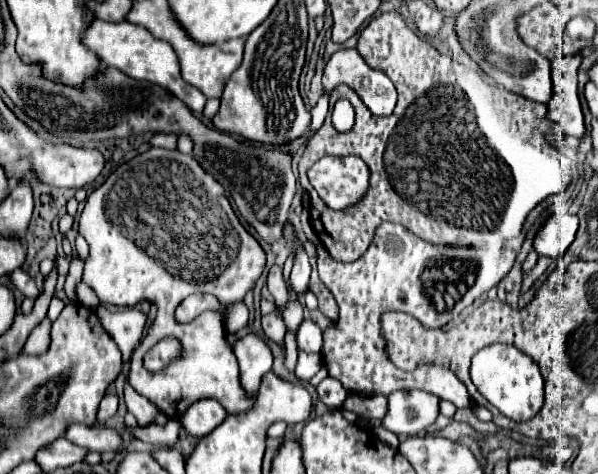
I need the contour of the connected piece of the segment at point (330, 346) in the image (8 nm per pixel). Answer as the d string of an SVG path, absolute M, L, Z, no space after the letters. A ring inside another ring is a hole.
M303 207L302 233L315 245L319 277L339 307L337 323L323 333L323 359L329 369L329 377L339 379L345 389L359 395L389 395L399 389L423 389L445 401L451 401L455 407L471 407L467 387L449 367L441 366L438 374L433 374L433 363L425 363L415 371L397 369L385 353L379 317L385 311L403 311L419 319L425 327L439 329L509 273L515 263L515 251L433 245L415 237L415 233L407 231L403 225L381 223L375 231L375 241L361 259L353 263L339 263L329 257L318 236L314 236L316 231L309 215L307 207ZM381 233L385 237L381 237ZM473 277L477 277L477 281L473 281ZM429 293L445 295L443 301L447 309L439 311L433 305L433 297Z

